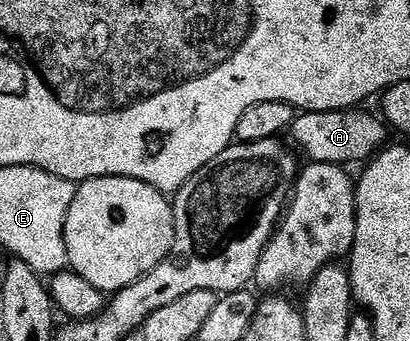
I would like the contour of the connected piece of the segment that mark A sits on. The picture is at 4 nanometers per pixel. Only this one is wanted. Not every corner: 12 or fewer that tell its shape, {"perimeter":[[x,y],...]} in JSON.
{"perimeter":[[363,111],[300,112],[290,144],[311,163],[351,167],[388,144]]}

